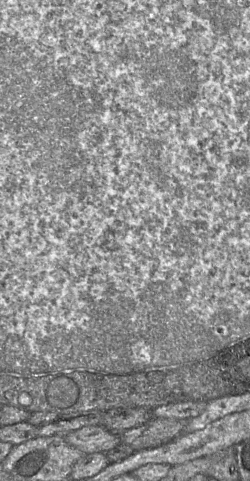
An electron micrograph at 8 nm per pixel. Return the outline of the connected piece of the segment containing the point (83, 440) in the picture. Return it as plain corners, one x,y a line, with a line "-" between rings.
102,425
84,426
63,436
69,445
79,449
84,454
106,453
121,443
120,435
109,431

